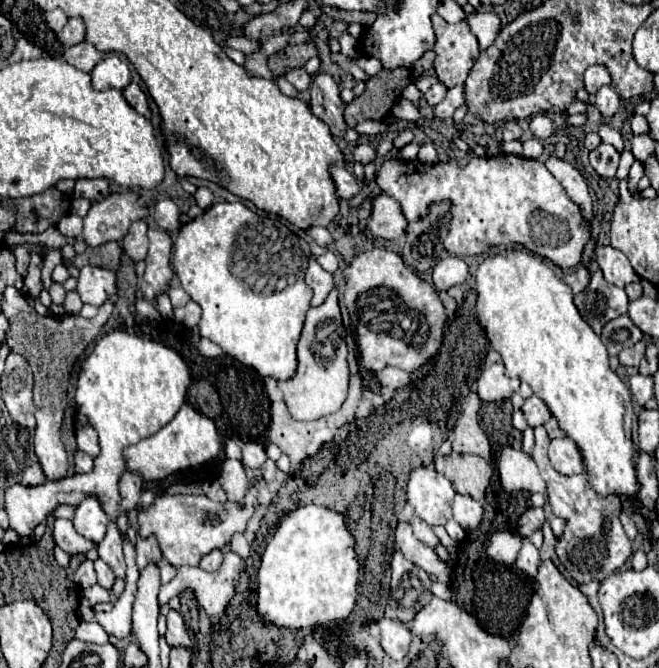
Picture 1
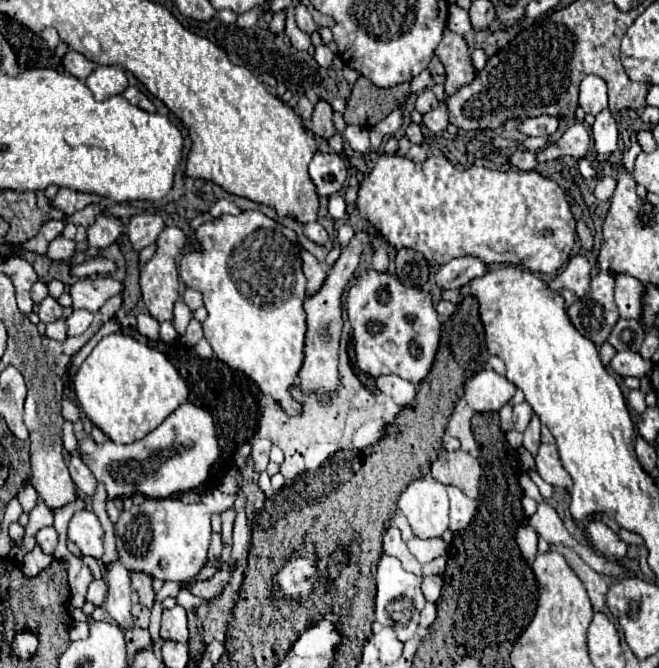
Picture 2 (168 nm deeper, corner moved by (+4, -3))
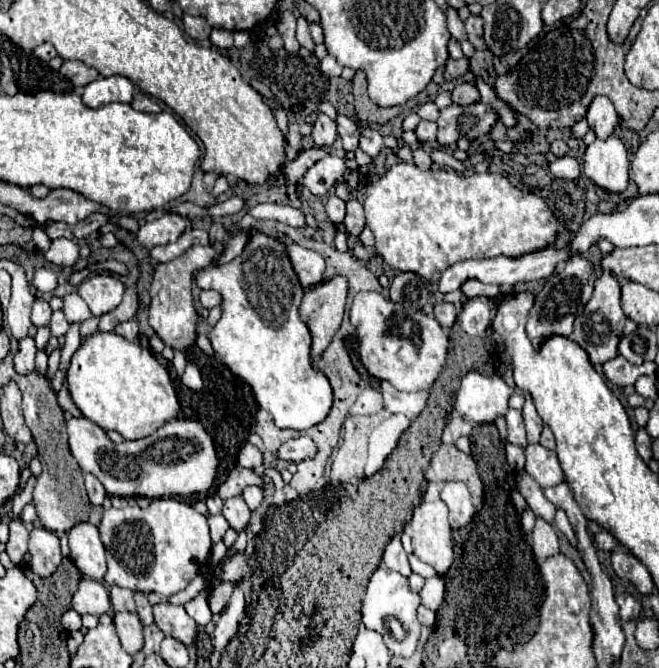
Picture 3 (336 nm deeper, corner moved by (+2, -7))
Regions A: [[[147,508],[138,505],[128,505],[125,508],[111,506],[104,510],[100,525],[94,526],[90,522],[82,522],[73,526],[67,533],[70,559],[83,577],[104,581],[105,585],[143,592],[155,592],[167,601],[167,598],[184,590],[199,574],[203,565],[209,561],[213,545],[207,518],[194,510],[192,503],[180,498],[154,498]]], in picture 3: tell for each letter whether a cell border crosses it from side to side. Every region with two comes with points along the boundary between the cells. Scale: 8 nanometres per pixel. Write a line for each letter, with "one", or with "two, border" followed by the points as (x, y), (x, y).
A: two, border (97, 526), (106, 559), (106, 571), (103, 580)

